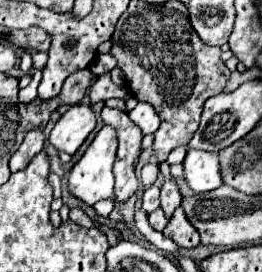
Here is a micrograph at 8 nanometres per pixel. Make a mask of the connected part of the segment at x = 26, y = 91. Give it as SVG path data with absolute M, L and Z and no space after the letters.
M33 70L33 76L31 76L29 86L25 86L25 88L19 90L19 102L29 104L31 100L37 98L37 86L39 86L39 80L41 80L41 70Z

